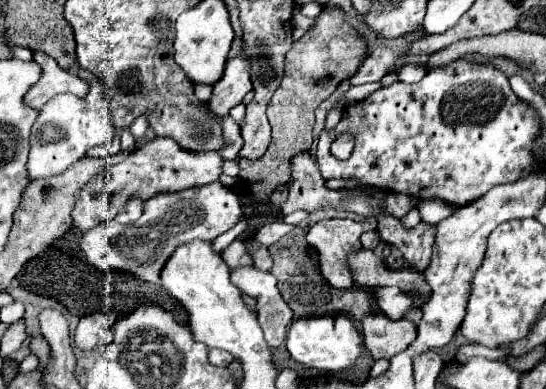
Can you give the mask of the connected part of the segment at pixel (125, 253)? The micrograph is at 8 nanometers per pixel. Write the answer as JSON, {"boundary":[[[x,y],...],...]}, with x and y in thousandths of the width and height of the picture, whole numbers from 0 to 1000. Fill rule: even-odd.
{"boundary":[[[403,463],[341,483],[337,494],[311,494],[275,509],[264,524],[264,550],[234,581],[212,571],[190,571],[176,586],[165,586],[150,602],[147,643],[161,679],[172,679],[190,694],[220,694],[238,699],[256,720],[289,730],[297,679],[304,679],[308,653],[319,648],[322,632],[344,617],[377,617],[388,622],[396,607],[425,586],[443,555],[436,504],[410,478]]]}

